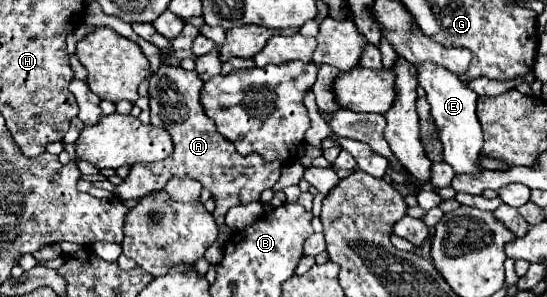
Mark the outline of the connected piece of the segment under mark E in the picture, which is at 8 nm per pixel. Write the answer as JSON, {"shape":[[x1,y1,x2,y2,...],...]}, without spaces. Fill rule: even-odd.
{"shape":[[420,63,416,65,418,85,426,91,426,99,430,103,430,113,434,125,438,129,440,141,444,145,444,161,452,165,456,173,480,173,476,159,482,149,482,127,476,117,476,99,478,95,464,85,452,71,444,71,444,67,436,67,436,63]]}

